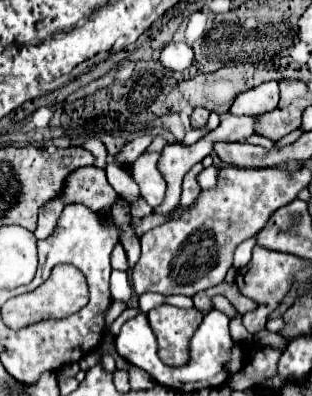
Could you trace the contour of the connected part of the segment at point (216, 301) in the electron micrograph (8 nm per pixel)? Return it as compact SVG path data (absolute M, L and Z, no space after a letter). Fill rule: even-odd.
M215 296L215 298L213 298L213 308L219 308L219 310L221 310L223 314L227 314L231 320L239 316L237 310L233 308L233 304L231 304L225 296Z

